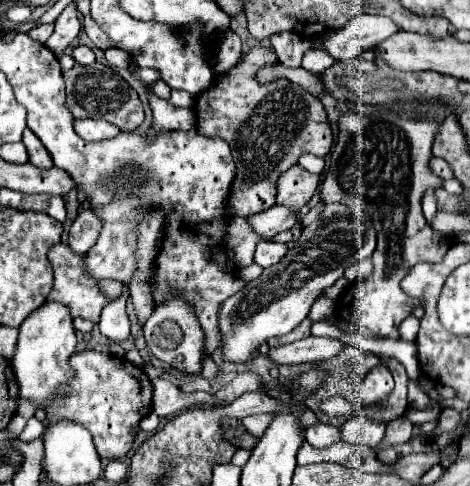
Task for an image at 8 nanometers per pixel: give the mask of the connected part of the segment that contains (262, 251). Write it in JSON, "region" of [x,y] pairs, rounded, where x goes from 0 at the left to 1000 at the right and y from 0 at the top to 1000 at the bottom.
{"region":[[[557,494],[545,506],[540,539],[557,551],[570,551],[570,547],[596,539],[609,527],[609,519],[613,519],[609,502],[591,502],[591,498],[579,498],[579,494]]]}

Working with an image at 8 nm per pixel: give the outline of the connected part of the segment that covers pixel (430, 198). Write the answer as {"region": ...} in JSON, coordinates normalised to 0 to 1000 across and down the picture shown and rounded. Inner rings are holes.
{"region":[[[906,395],[902,412],[898,412],[898,432],[902,432],[902,444],[911,453],[911,461],[919,461],[932,428],[928,428],[928,399],[923,395]]]}

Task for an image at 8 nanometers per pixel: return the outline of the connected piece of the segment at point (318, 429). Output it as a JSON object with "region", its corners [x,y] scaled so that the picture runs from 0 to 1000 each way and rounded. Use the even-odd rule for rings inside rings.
{"region":[[[672,872],[651,881],[651,909],[668,922],[694,922],[723,909],[723,881],[702,872]]]}

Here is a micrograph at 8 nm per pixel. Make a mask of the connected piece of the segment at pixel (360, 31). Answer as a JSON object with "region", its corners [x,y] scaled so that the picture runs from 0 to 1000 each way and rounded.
{"region":[[[766,29],[745,41],[732,58],[715,66],[694,66],[689,78],[689,107],[698,107],[711,123],[745,132],[770,103],[787,103],[809,82],[851,66],[843,45],[821,33],[800,29]]]}

